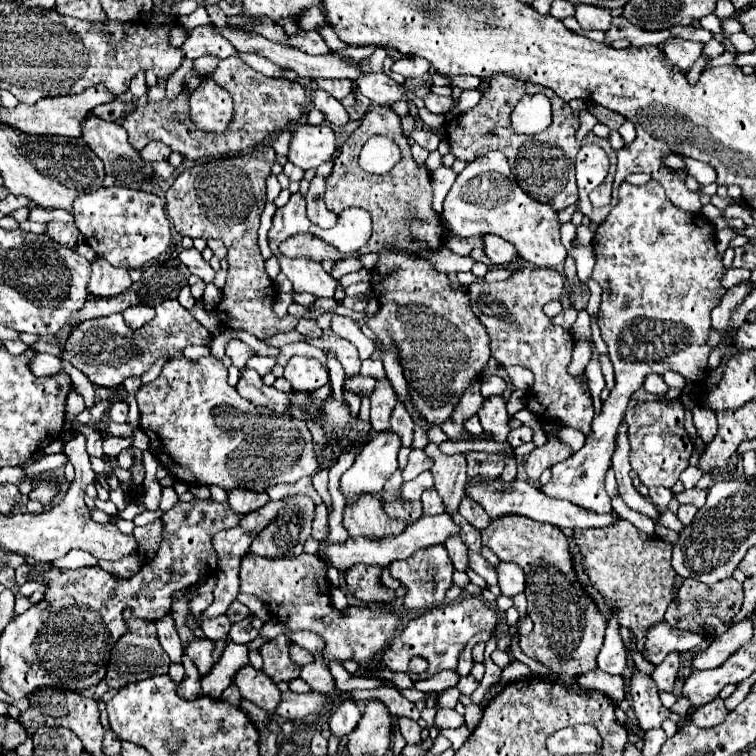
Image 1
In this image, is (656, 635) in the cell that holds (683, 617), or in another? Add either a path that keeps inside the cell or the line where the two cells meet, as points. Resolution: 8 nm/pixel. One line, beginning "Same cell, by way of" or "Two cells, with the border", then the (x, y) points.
Two cells, with the border (664, 621), (667, 621), (672, 627), (678, 628), (679, 630), (688, 630), (689, 632), (703, 635), (704, 637), (706, 637), (707, 641)

